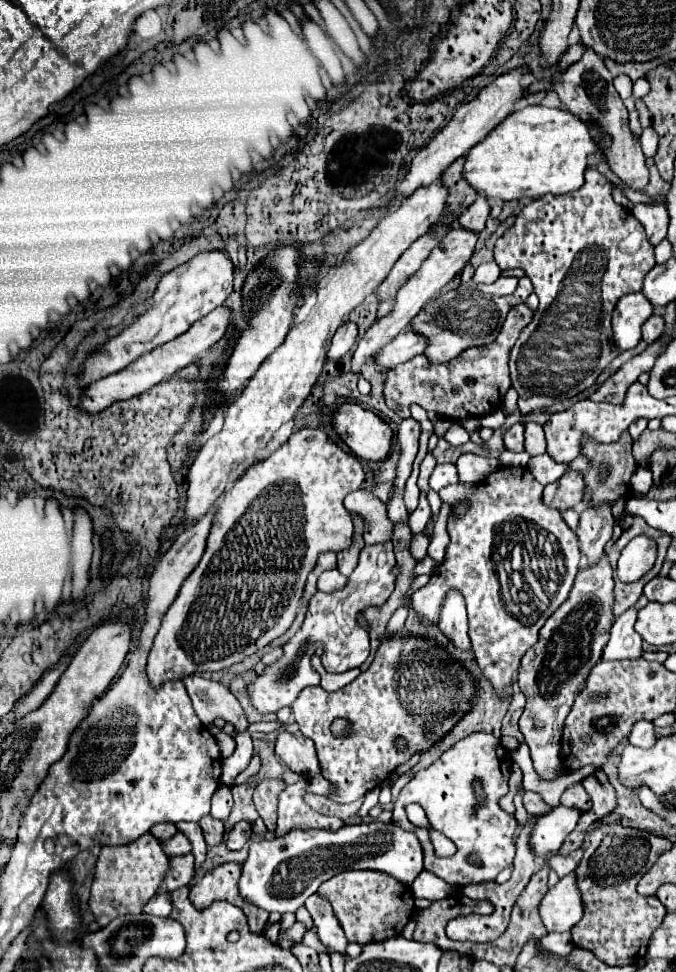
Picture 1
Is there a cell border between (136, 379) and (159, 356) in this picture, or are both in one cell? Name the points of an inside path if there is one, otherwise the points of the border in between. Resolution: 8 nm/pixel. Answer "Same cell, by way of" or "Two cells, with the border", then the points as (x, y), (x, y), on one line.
Same cell, by way of (148, 376)

